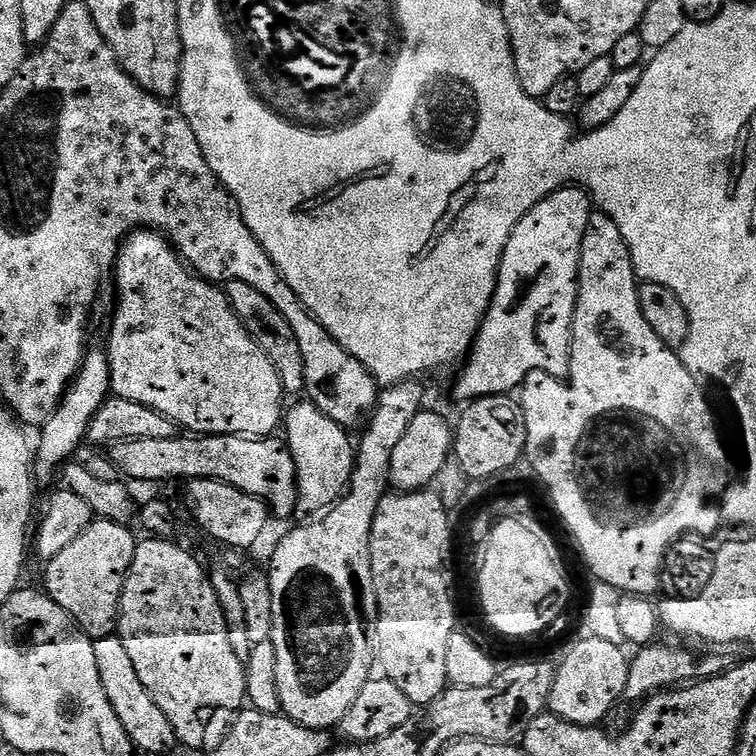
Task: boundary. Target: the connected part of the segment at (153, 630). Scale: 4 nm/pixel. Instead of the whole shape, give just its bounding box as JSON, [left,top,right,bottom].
[118,538,248,748]

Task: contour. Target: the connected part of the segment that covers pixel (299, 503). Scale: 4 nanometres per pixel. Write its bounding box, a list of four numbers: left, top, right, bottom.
[282,403,354,514]

